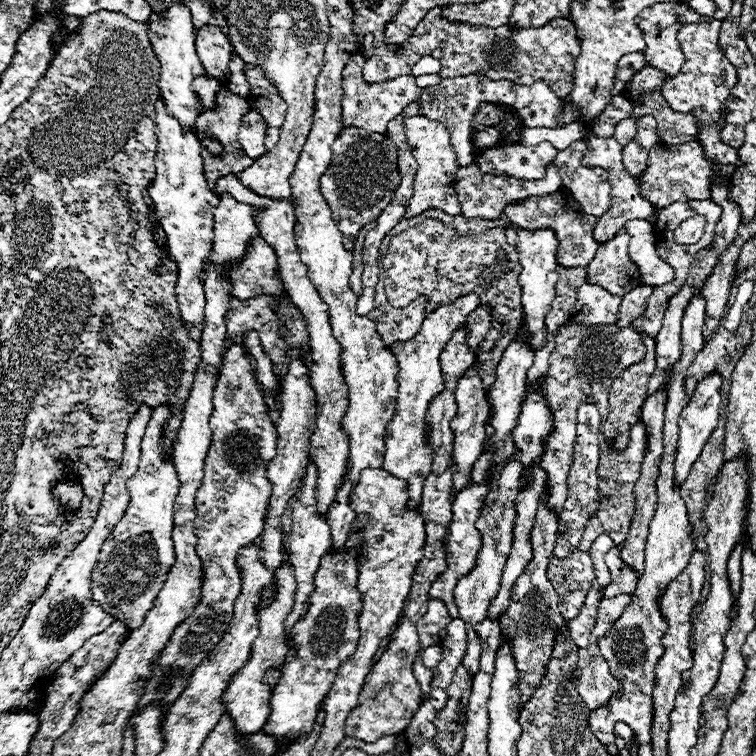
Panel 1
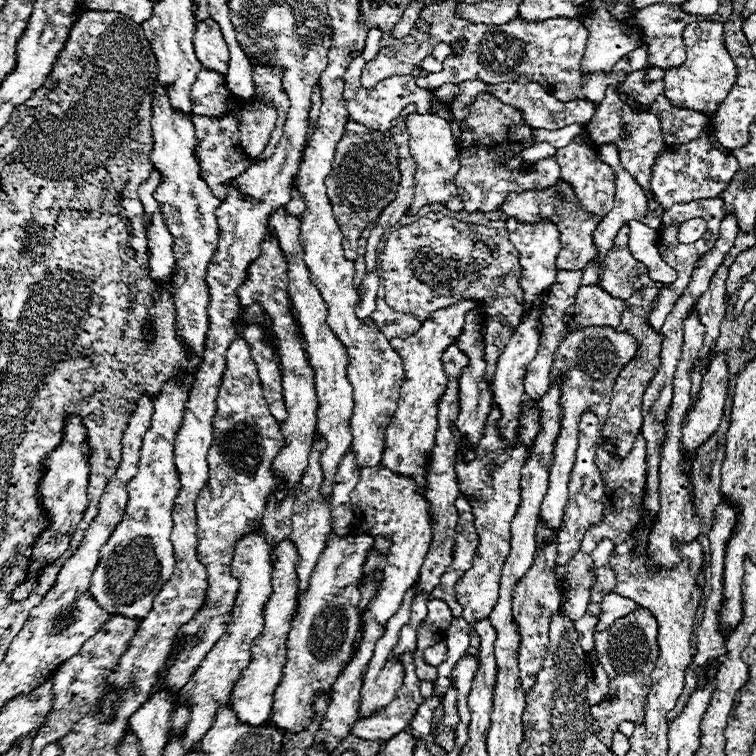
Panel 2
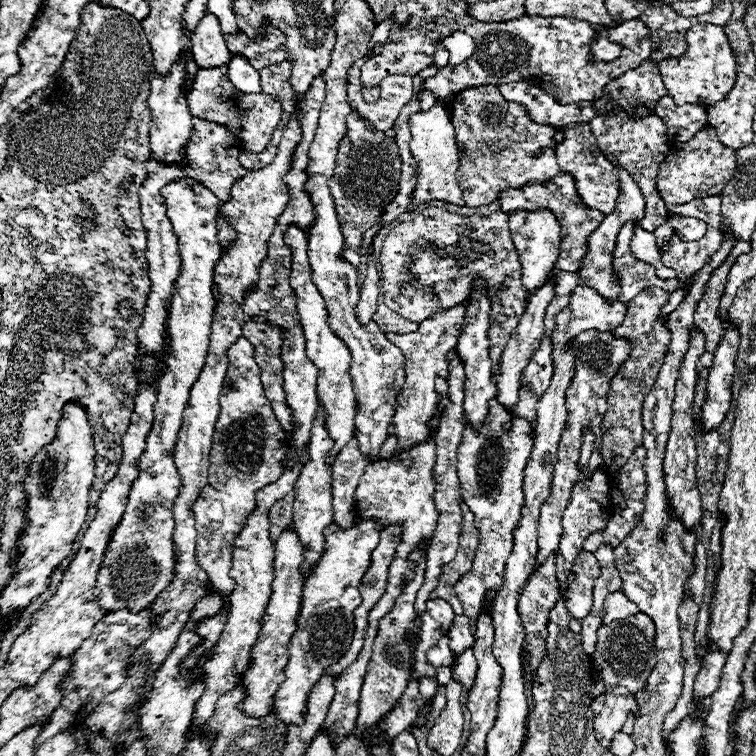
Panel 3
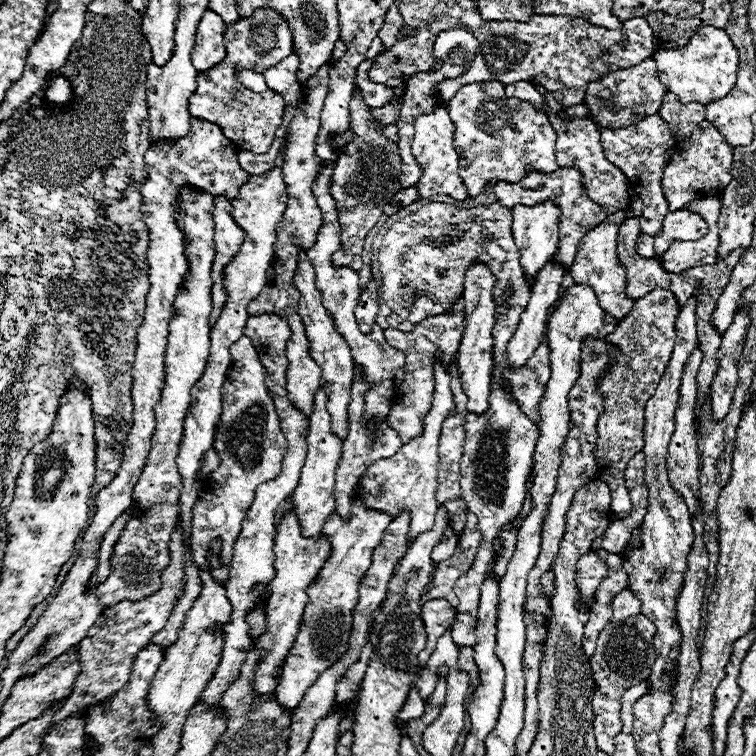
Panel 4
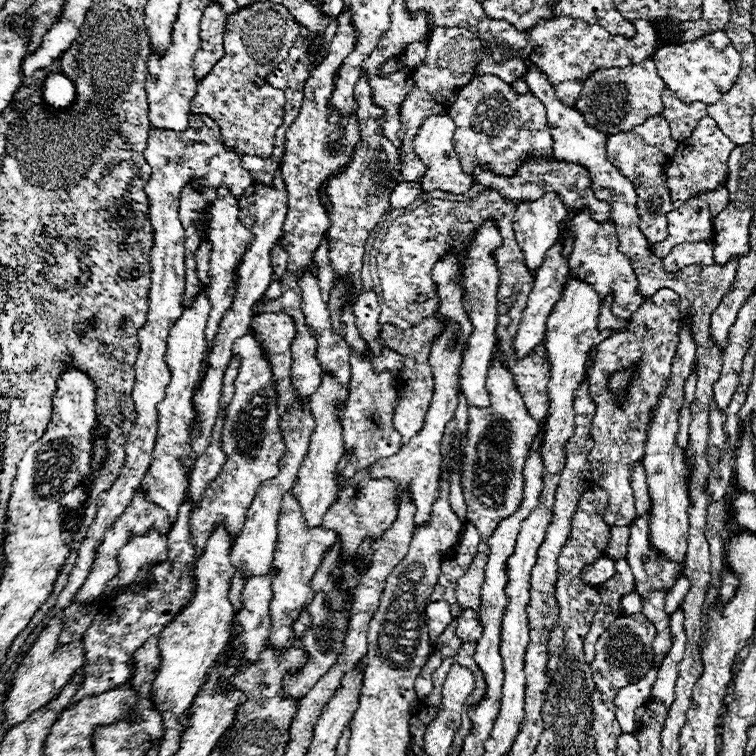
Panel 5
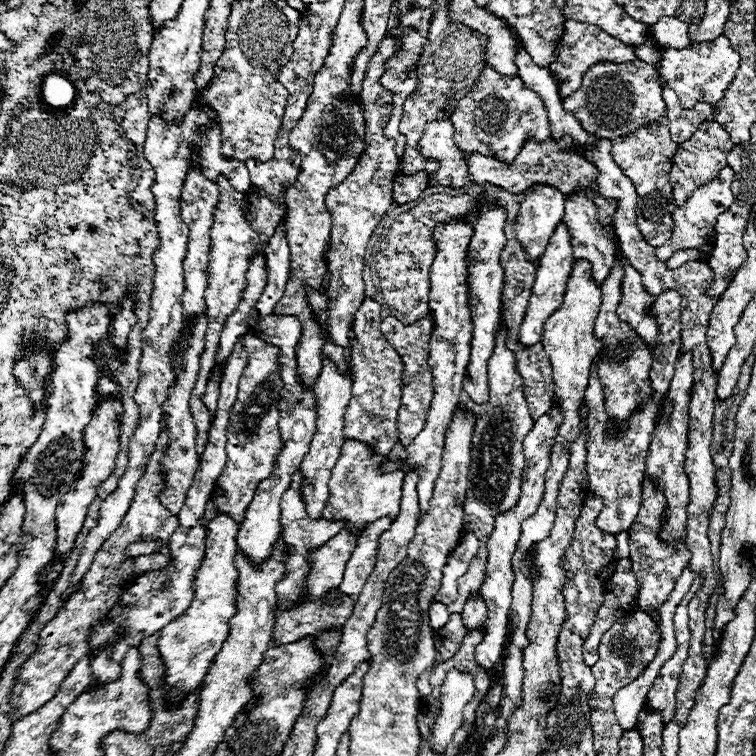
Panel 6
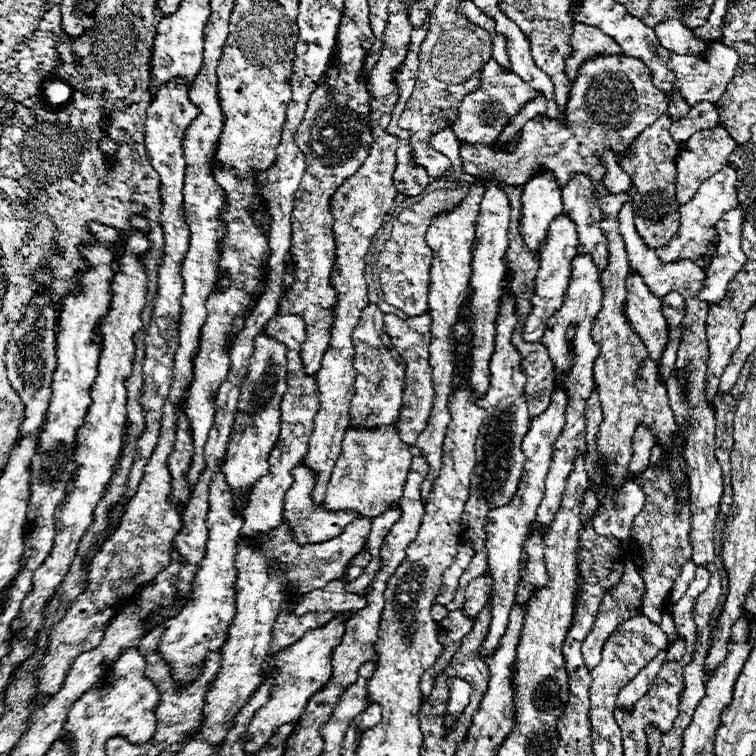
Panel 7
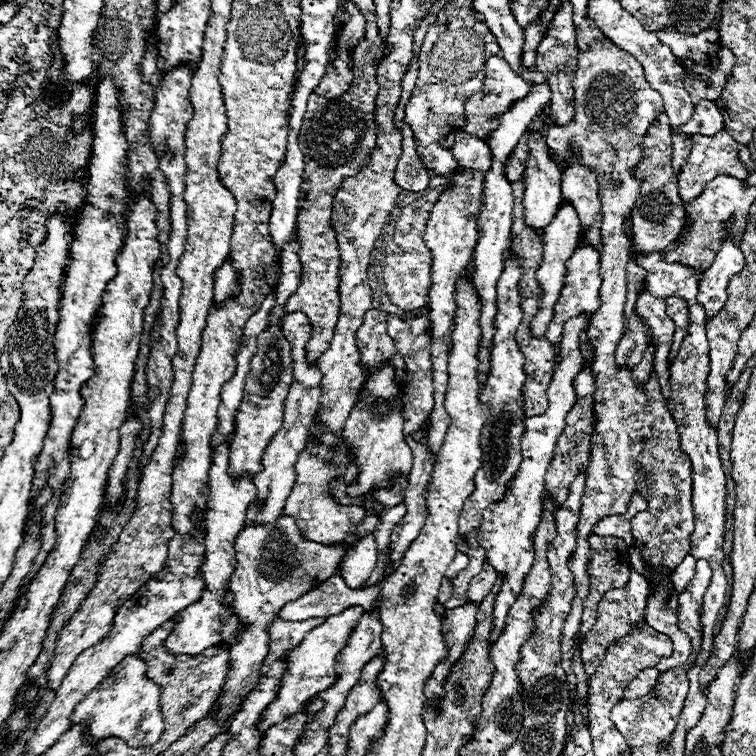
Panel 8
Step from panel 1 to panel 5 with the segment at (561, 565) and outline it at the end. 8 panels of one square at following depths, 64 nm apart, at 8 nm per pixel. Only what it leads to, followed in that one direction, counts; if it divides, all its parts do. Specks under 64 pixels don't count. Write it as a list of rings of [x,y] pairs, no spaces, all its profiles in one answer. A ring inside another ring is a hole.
[[[606,556],[594,560],[590,566],[584,566],[582,570],[582,582],[590,584],[590,586],[598,586],[602,582],[606,582],[610,576],[614,574],[614,562]]]

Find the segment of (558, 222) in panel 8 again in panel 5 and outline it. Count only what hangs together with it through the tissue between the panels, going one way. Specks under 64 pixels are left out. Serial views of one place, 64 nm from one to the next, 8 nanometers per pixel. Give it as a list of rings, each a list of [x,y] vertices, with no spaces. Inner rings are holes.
[[[554,244],[554,248],[548,250],[544,262],[542,262],[542,268],[536,270],[534,274],[534,286],[532,286],[532,292],[530,292],[530,298],[528,298],[528,306],[522,314],[522,322],[520,322],[520,328],[518,328],[518,334],[514,336],[514,342],[512,342],[512,350],[516,354],[516,358],[524,358],[526,354],[530,354],[538,344],[544,342],[544,332],[546,332],[546,320],[552,312],[552,308],[556,306],[556,302],[560,300],[562,296],[562,290],[564,290],[564,284],[566,284],[566,278],[570,276],[570,266],[568,266],[568,260],[560,256],[560,250],[562,250],[562,244]]]

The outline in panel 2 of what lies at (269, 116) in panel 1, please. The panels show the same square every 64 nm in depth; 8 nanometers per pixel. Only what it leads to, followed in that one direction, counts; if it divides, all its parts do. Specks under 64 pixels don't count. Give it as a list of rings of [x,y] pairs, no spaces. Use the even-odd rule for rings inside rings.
[[[254,66],[254,88],[262,96],[266,96],[262,100],[270,102],[278,110],[276,126],[274,126],[270,138],[268,138],[268,146],[266,146],[266,150],[262,152],[262,156],[258,160],[270,158],[274,154],[274,150],[276,150],[278,140],[282,138],[282,130],[284,130],[284,122],[286,122],[290,102],[288,102],[288,96],[284,94],[284,90],[280,86],[282,86],[282,70],[270,68],[270,66]]]

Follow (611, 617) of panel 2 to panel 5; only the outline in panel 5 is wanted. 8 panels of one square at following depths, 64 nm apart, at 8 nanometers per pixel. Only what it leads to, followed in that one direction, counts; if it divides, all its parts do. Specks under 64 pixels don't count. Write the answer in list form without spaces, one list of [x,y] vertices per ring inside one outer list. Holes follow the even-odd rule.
[[[630,592],[626,596],[620,598],[620,616],[630,616],[630,614],[638,614],[642,610],[642,600],[636,592]]]

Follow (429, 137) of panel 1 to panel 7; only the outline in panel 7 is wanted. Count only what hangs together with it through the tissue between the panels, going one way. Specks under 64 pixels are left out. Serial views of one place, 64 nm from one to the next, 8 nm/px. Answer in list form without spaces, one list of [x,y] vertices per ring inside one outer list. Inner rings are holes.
[[[446,126],[446,128],[442,128],[440,132],[432,134],[432,136],[430,136],[430,146],[432,146],[434,150],[440,150],[442,154],[446,154],[446,156],[450,158],[452,166],[444,172],[444,176],[446,176],[448,180],[458,182],[458,176],[460,176],[464,170],[462,170],[460,146],[458,146],[458,140],[456,140],[456,134],[452,132],[452,128]]]

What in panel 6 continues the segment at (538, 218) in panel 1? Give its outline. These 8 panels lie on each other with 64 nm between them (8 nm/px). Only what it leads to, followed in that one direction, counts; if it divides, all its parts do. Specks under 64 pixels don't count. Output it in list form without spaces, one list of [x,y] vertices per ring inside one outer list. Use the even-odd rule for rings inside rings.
[[[530,140],[524,144],[524,148],[520,150],[520,154],[516,156],[516,160],[506,166],[502,162],[498,162],[496,158],[488,158],[488,156],[482,156],[478,152],[470,154],[468,160],[468,174],[470,174],[470,180],[476,182],[476,184],[492,184],[492,186],[500,186],[504,190],[510,190],[514,194],[526,194],[534,184],[548,184],[548,186],[554,186],[558,188],[564,196],[570,196],[570,194],[576,194],[580,190],[586,190],[588,196],[592,198],[592,202],[596,204],[596,210],[598,210],[598,220],[606,226],[614,226],[612,222],[612,214],[616,212],[616,206],[618,202],[616,200],[610,200],[610,198],[600,198],[598,192],[596,192],[596,176],[598,176],[598,170],[578,152],[562,152],[554,140],[550,142],[544,142],[544,144],[538,144],[536,140]]]

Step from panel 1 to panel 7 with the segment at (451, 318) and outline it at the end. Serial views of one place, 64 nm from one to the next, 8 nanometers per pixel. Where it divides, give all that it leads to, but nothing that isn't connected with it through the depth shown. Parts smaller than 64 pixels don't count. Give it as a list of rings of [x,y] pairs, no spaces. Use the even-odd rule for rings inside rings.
[[[394,314],[384,316],[384,332],[390,336],[394,342],[394,348],[402,354],[406,362],[406,374],[404,374],[404,398],[402,398],[402,408],[400,408],[400,418],[398,418],[398,434],[402,436],[402,442],[408,446],[416,444],[420,432],[426,428],[432,402],[434,402],[434,388],[432,388],[432,368],[428,364],[428,346],[430,346],[430,326],[432,318],[428,314],[416,316],[402,320]]]

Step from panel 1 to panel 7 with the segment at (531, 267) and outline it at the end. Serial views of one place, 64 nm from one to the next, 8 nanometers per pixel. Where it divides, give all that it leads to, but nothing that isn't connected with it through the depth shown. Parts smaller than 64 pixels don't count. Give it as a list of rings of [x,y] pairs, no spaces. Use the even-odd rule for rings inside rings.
[[[542,172],[534,176],[522,192],[522,218],[520,218],[520,234],[526,238],[526,246],[532,252],[538,252],[548,236],[548,226],[562,214],[562,190],[556,184],[556,178],[550,172]]]

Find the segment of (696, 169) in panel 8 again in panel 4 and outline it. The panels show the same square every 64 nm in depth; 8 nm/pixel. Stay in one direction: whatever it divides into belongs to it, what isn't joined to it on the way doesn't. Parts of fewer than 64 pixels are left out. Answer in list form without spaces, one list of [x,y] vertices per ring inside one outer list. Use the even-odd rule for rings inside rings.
[[[704,120],[686,142],[676,144],[674,154],[670,156],[670,162],[662,172],[662,190],[670,202],[670,210],[678,210],[694,198],[708,198],[720,194],[730,182],[730,170],[734,162],[732,150],[734,148],[726,146],[722,134],[708,120]]]

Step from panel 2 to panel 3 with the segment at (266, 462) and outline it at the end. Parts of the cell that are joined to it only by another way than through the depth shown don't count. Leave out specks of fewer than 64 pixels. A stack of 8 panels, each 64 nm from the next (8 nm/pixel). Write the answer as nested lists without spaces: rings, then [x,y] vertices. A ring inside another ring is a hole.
[[[240,338],[238,342],[234,342],[228,348],[228,370],[226,370],[226,378],[220,390],[220,416],[218,416],[218,424],[216,424],[216,432],[214,432],[214,442],[212,442],[212,450],[210,450],[210,468],[208,468],[208,488],[202,490],[200,498],[194,504],[194,518],[196,518],[196,530],[198,530],[198,538],[196,538],[196,560],[198,564],[206,570],[208,578],[210,578],[210,586],[212,590],[216,590],[222,598],[224,598],[224,606],[218,612],[218,616],[214,618],[206,618],[202,622],[196,624],[196,634],[200,636],[200,644],[194,646],[194,650],[190,650],[190,654],[182,660],[180,664],[180,674],[186,676],[194,664],[198,662],[198,658],[212,650],[212,646],[218,642],[224,624],[228,620],[228,610],[230,610],[230,602],[228,596],[232,594],[236,582],[228,576],[230,568],[232,568],[232,546],[234,540],[238,538],[238,534],[242,532],[246,520],[250,518],[250,514],[256,510],[256,492],[272,482],[276,482],[282,476],[282,460],[288,448],[288,436],[284,434],[282,426],[278,424],[270,402],[264,396],[264,388],[260,382],[260,366],[254,362],[254,350],[252,344],[246,338]]]

